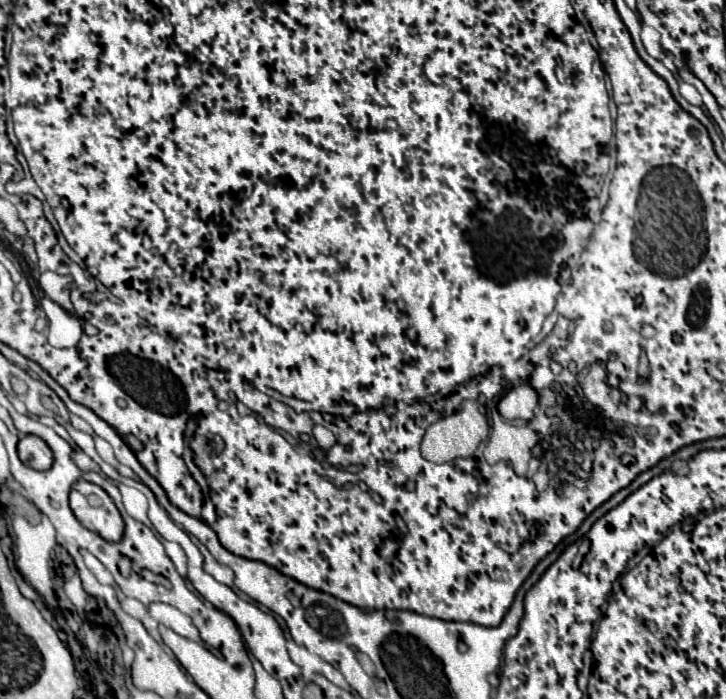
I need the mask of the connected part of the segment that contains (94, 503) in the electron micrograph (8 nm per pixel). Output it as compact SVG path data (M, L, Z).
M76 482L70 492L70 508L84 528L100 534L108 542L124 536L124 520L112 498L92 482Z

